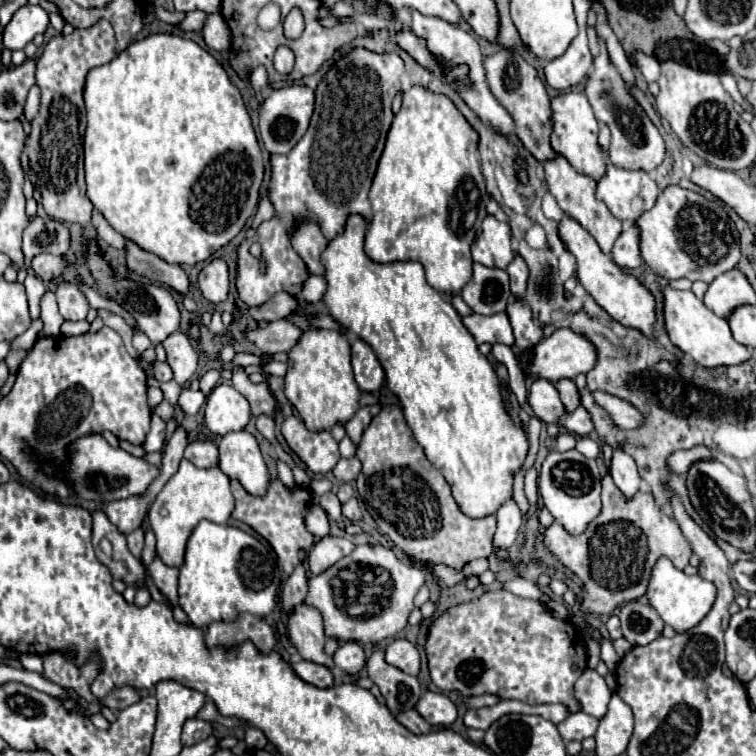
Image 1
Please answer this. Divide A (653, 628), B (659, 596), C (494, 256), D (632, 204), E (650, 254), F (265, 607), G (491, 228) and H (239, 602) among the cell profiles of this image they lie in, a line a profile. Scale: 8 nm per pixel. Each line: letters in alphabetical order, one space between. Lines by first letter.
A
B
C G
D
E
F H

